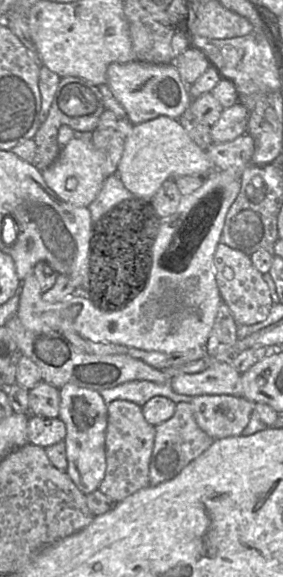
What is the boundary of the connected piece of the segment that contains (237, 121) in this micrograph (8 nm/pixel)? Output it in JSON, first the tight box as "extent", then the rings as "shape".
{"extent":[211,102,248,142],"shape":[[[239,102],[229,108],[224,108],[219,120],[211,127],[213,142],[230,142],[246,134],[248,117],[248,110]]]}

